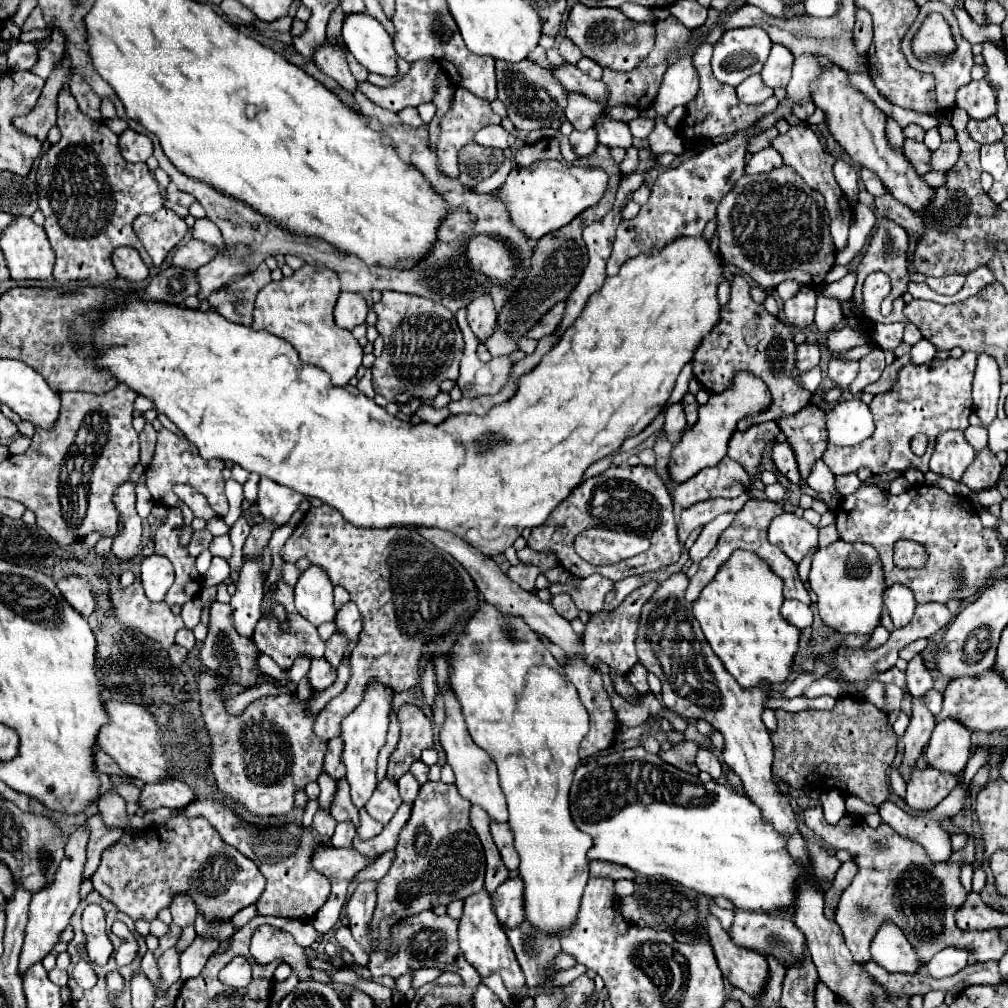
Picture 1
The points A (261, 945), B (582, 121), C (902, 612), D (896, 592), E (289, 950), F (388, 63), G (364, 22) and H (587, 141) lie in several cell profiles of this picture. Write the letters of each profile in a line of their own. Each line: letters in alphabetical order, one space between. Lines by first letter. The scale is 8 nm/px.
A E
B
C D
F G
H

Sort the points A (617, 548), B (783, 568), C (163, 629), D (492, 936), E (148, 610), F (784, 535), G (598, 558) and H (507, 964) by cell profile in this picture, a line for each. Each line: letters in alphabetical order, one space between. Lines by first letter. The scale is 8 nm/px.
A G
B
C E
D H
F

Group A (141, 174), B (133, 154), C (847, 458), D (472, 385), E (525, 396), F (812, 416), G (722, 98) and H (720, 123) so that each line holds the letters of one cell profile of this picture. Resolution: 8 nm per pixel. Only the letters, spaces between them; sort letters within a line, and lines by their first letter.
A
B
C
D
E
F
G H

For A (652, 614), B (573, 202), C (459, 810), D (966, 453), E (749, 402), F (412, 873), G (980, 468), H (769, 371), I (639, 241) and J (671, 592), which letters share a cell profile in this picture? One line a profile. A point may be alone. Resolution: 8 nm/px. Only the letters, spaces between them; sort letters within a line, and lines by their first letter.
A J
B
C F
D
E
G
H
I

